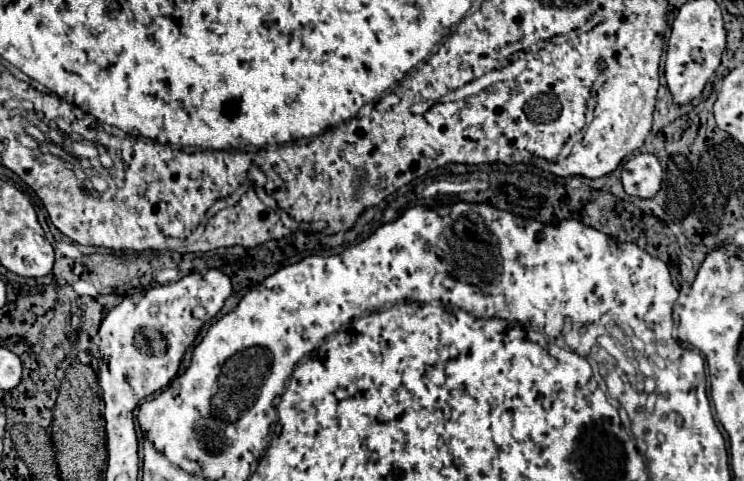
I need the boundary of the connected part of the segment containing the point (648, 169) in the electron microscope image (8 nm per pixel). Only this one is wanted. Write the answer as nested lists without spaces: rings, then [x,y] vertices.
[[[653,154],[631,156],[621,172],[625,192],[639,198],[653,198],[661,188],[661,180],[663,180],[663,168]]]

